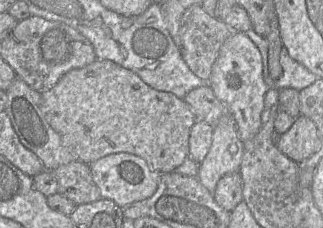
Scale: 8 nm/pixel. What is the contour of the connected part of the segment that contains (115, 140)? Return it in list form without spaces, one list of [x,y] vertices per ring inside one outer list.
[[[111,60],[95,62],[65,73],[57,84],[41,94],[41,109],[49,125],[60,135],[62,144],[86,164],[115,153],[130,153],[144,159],[159,172],[168,173],[189,158],[190,130],[197,118],[186,102],[172,93],[158,91],[136,73]]]

